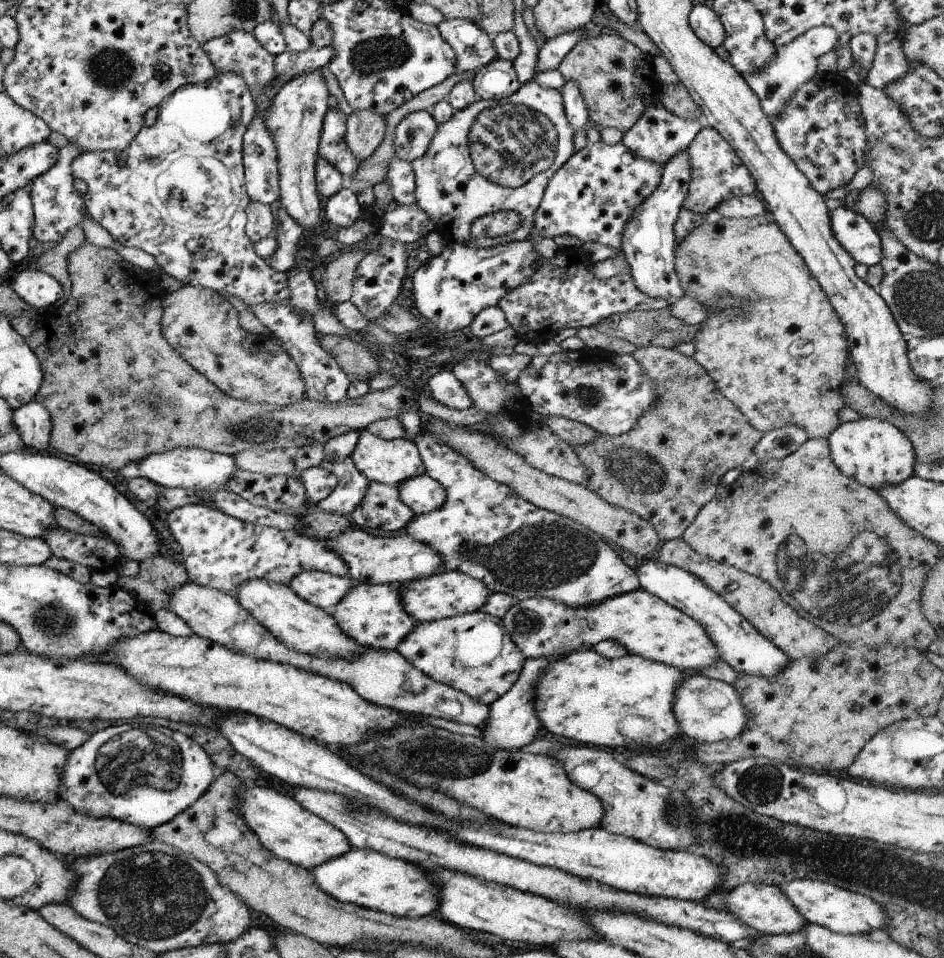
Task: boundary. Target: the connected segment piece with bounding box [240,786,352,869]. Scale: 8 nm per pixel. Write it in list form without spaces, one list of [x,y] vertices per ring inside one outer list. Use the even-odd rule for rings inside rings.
[[[249,787],[241,793],[240,802],[243,819],[256,834],[262,846],[284,861],[305,869],[313,869],[352,849],[341,830],[302,808],[288,794],[280,794],[268,787]]]

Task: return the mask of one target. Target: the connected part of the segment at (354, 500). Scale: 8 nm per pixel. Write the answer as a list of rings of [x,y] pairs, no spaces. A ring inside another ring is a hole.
[[[350,457],[342,461],[346,465],[344,476],[339,479],[331,494],[319,501],[316,506],[327,513],[350,516],[366,496],[370,481],[356,470]]]

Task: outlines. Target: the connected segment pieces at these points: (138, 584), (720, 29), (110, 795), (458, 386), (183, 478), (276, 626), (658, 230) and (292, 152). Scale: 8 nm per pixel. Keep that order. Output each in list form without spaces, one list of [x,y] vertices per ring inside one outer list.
[[[158,554],[155,559],[142,561],[139,565],[140,570],[135,577],[120,575],[116,584],[125,591],[128,591],[140,602],[147,604],[154,611],[161,611],[162,609],[171,611],[169,599],[176,589],[190,582],[185,566],[174,563],[172,560],[167,560],[162,554]]]
[[[709,4],[693,5],[689,14],[689,25],[694,34],[713,49],[722,45],[726,38],[724,25]]]
[[[122,724],[88,737],[66,761],[59,798],[94,818],[115,818],[153,829],[170,822],[212,784],[214,764],[196,740],[164,726]]]
[[[441,371],[429,378],[430,395],[445,406],[456,410],[469,409],[473,400],[452,371]]]
[[[182,446],[149,454],[140,460],[125,464],[119,471],[128,481],[133,478],[144,477],[155,482],[159,487],[210,490],[214,488],[226,489],[226,483],[237,470],[235,460],[230,455]]]
[[[253,578],[236,587],[234,596],[237,601],[262,626],[265,626],[287,647],[306,654],[336,653],[344,658],[362,654],[366,647],[347,637],[328,612],[301,599],[289,585],[283,585],[267,578]]]
[[[684,149],[663,166],[661,183],[634,211],[622,235],[620,250],[624,252],[626,262],[629,264],[628,272],[634,279],[636,288],[653,299],[673,301],[685,296],[675,269],[676,237],[673,226],[686,200],[690,179],[689,152]]]
[[[308,70],[304,72],[304,74],[300,74],[298,77],[294,77],[289,82],[284,83],[279,89],[278,92],[271,98],[271,101],[267,104],[267,107],[265,108],[265,114],[266,116],[263,118],[263,121],[265,122],[266,128],[268,129],[268,132],[272,135],[272,138],[274,139],[276,148],[277,148],[277,167],[279,170],[279,189],[280,189],[280,198],[278,200],[278,205],[284,207],[288,214],[293,218],[296,219],[304,228],[306,235],[314,236],[314,228],[316,226],[319,226],[321,224],[320,220],[320,198],[318,198],[318,189],[317,184],[315,181],[315,168],[316,168],[316,161],[319,159],[319,142],[321,137],[321,132],[323,129],[324,119],[326,116],[326,113],[331,108],[331,95],[328,93],[328,88],[326,87],[326,84],[324,83],[324,78],[320,75],[319,70]]]

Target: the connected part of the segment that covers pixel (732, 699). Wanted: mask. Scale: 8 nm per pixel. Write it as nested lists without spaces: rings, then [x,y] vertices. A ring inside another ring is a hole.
[[[700,672],[684,674],[674,693],[673,713],[681,726],[682,734],[695,738],[700,743],[734,738],[744,730],[744,727],[750,726],[751,720],[731,684],[705,677]]]

